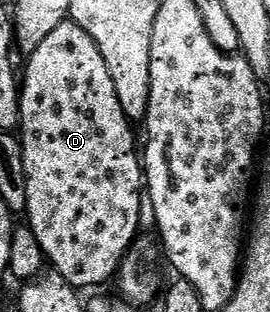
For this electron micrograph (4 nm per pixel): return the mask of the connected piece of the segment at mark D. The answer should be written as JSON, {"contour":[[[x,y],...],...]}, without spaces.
{"contour":[[[69,18],[69,19],[67,19],[67,21],[65,21],[65,22],[64,22],[64,24],[62,24],[62,25],[61,25],[61,26],[57,26],[57,30],[53,30],[53,34],[49,34],[49,38],[45,38],[45,42],[41,42],[41,46],[37,46],[37,50],[33,50],[33,51],[32,51],[32,52],[31,52],[31,53],[29,53],[29,55],[28,55],[28,56],[27,56],[27,57],[26,57],[26,60],[27,60],[27,69],[25,69],[25,70],[24,70],[24,72],[23,72],[23,69],[22,69],[22,72],[21,72],[21,91],[20,91],[20,94],[19,94],[19,109],[20,109],[20,110],[21,110],[21,118],[20,118],[20,119],[19,119],[19,128],[20,128],[20,129],[21,129],[21,143],[22,143],[22,145],[23,145],[23,157],[24,157],[24,158],[25,158],[25,178],[26,178],[26,179],[27,179],[27,211],[26,211],[26,213],[25,213],[25,219],[27,219],[27,220],[26,220],[26,223],[27,223],[27,224],[28,224],[28,225],[29,225],[29,226],[30,226],[30,228],[31,228],[31,229],[32,229],[32,230],[33,230],[33,234],[37,234],[37,242],[41,242],[41,250],[42,250],[42,251],[43,251],[43,253],[44,253],[44,254],[45,254],[45,258],[46,258],[46,259],[47,259],[47,264],[48,264],[48,265],[50,265],[50,267],[51,267],[51,268],[52,268],[52,269],[53,269],[53,271],[55,271],[55,272],[56,272],[56,273],[57,273],[57,274],[58,274],[58,275],[59,275],[59,276],[60,276],[60,277],[61,277],[61,278],[65,278],[65,282],[69,282],[69,283],[70,283],[70,284],[71,284],[71,287],[72,287],[72,288],[74,288],[74,289],[76,289],[76,290],[84,290],[84,289],[83,289],[83,288],[95,288],[95,287],[97,287],[97,286],[98,286],[98,284],[103,284],[103,283],[105,283],[105,282],[106,282],[106,280],[107,280],[107,279],[109,279],[109,278],[110,278],[110,276],[111,276],[111,279],[112,279],[112,277],[114,277],[114,276],[115,276],[115,275],[116,275],[116,273],[118,273],[118,271],[119,271],[119,266],[120,266],[120,264],[122,264],[122,263],[123,263],[123,259],[124,259],[124,258],[125,258],[125,257],[127,257],[127,252],[128,252],[128,250],[129,250],[129,249],[130,249],[130,248],[131,248],[131,244],[132,244],[132,243],[133,243],[133,241],[134,241],[134,240],[135,240],[135,239],[137,239],[137,237],[138,237],[138,236],[139,236],[139,235],[140,235],[140,232],[141,232],[141,225],[140,225],[140,222],[139,222],[139,211],[140,211],[140,210],[141,210],[141,202],[142,202],[142,201],[143,201],[143,199],[144,199],[144,198],[145,198],[145,173],[144,173],[144,171],[143,171],[143,165],[142,165],[142,163],[141,163],[141,156],[140,156],[140,153],[139,153],[139,152],[138,152],[138,151],[137,151],[137,144],[136,144],[136,148],[135,148],[135,132],[134,132],[134,130],[133,130],[133,129],[131,129],[131,128],[134,128],[134,127],[133,127],[133,124],[132,124],[132,121],[130,121],[130,120],[128,120],[128,119],[127,119],[127,115],[126,115],[126,114],[125,114],[125,110],[121,110],[121,102],[117,102],[117,90],[113,90],[113,78],[109,78],[109,66],[105,66],[105,58],[101,58],[101,50],[97,50],[97,42],[93,42],[93,38],[89,38],[89,34],[85,34],[85,30],[81,30],[81,26],[77,26],[77,25],[76,25],[76,24],[75,24],[75,21],[74,21],[74,20],[72,20],[72,19],[70,19],[70,18]]]}

